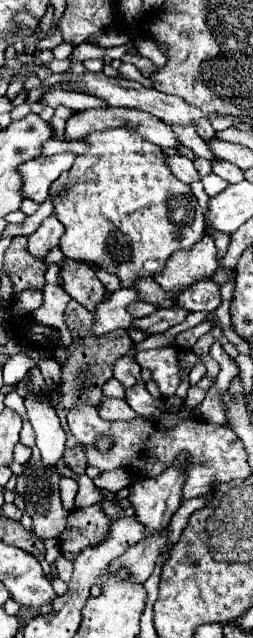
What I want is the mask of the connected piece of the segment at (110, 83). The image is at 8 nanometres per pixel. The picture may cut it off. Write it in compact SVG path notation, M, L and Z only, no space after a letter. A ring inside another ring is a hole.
M71 70L67 72L67 80L69 84L79 84L83 86L85 90L89 90L89 94L93 96L99 96L103 98L109 106L127 106L127 108L139 108L143 112L149 112L157 118L161 118L163 122L169 122L169 124L187 124L191 120L197 122L197 132L203 140L211 140L215 138L215 130L211 126L211 122L205 118L205 114L197 108L193 108L191 104L187 104L185 100L177 98L177 96L169 96L169 94L163 94L159 90L153 90L153 88L145 88L141 86L139 82L133 82L133 80L123 80L123 78L107 78L103 72L85 72L85 76L75 76Z

